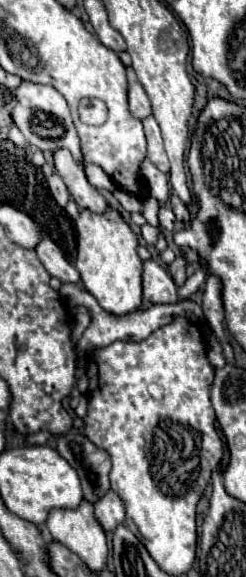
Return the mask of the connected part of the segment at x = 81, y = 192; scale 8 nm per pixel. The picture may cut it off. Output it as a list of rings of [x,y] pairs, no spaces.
[[[55,150],[53,152],[53,164],[55,164],[55,172],[63,178],[69,194],[75,198],[75,202],[79,204],[79,208],[87,208],[91,212],[103,212],[107,208],[107,200],[105,196],[95,190],[89,182],[85,172],[81,170],[81,166],[73,160],[69,150]]]

